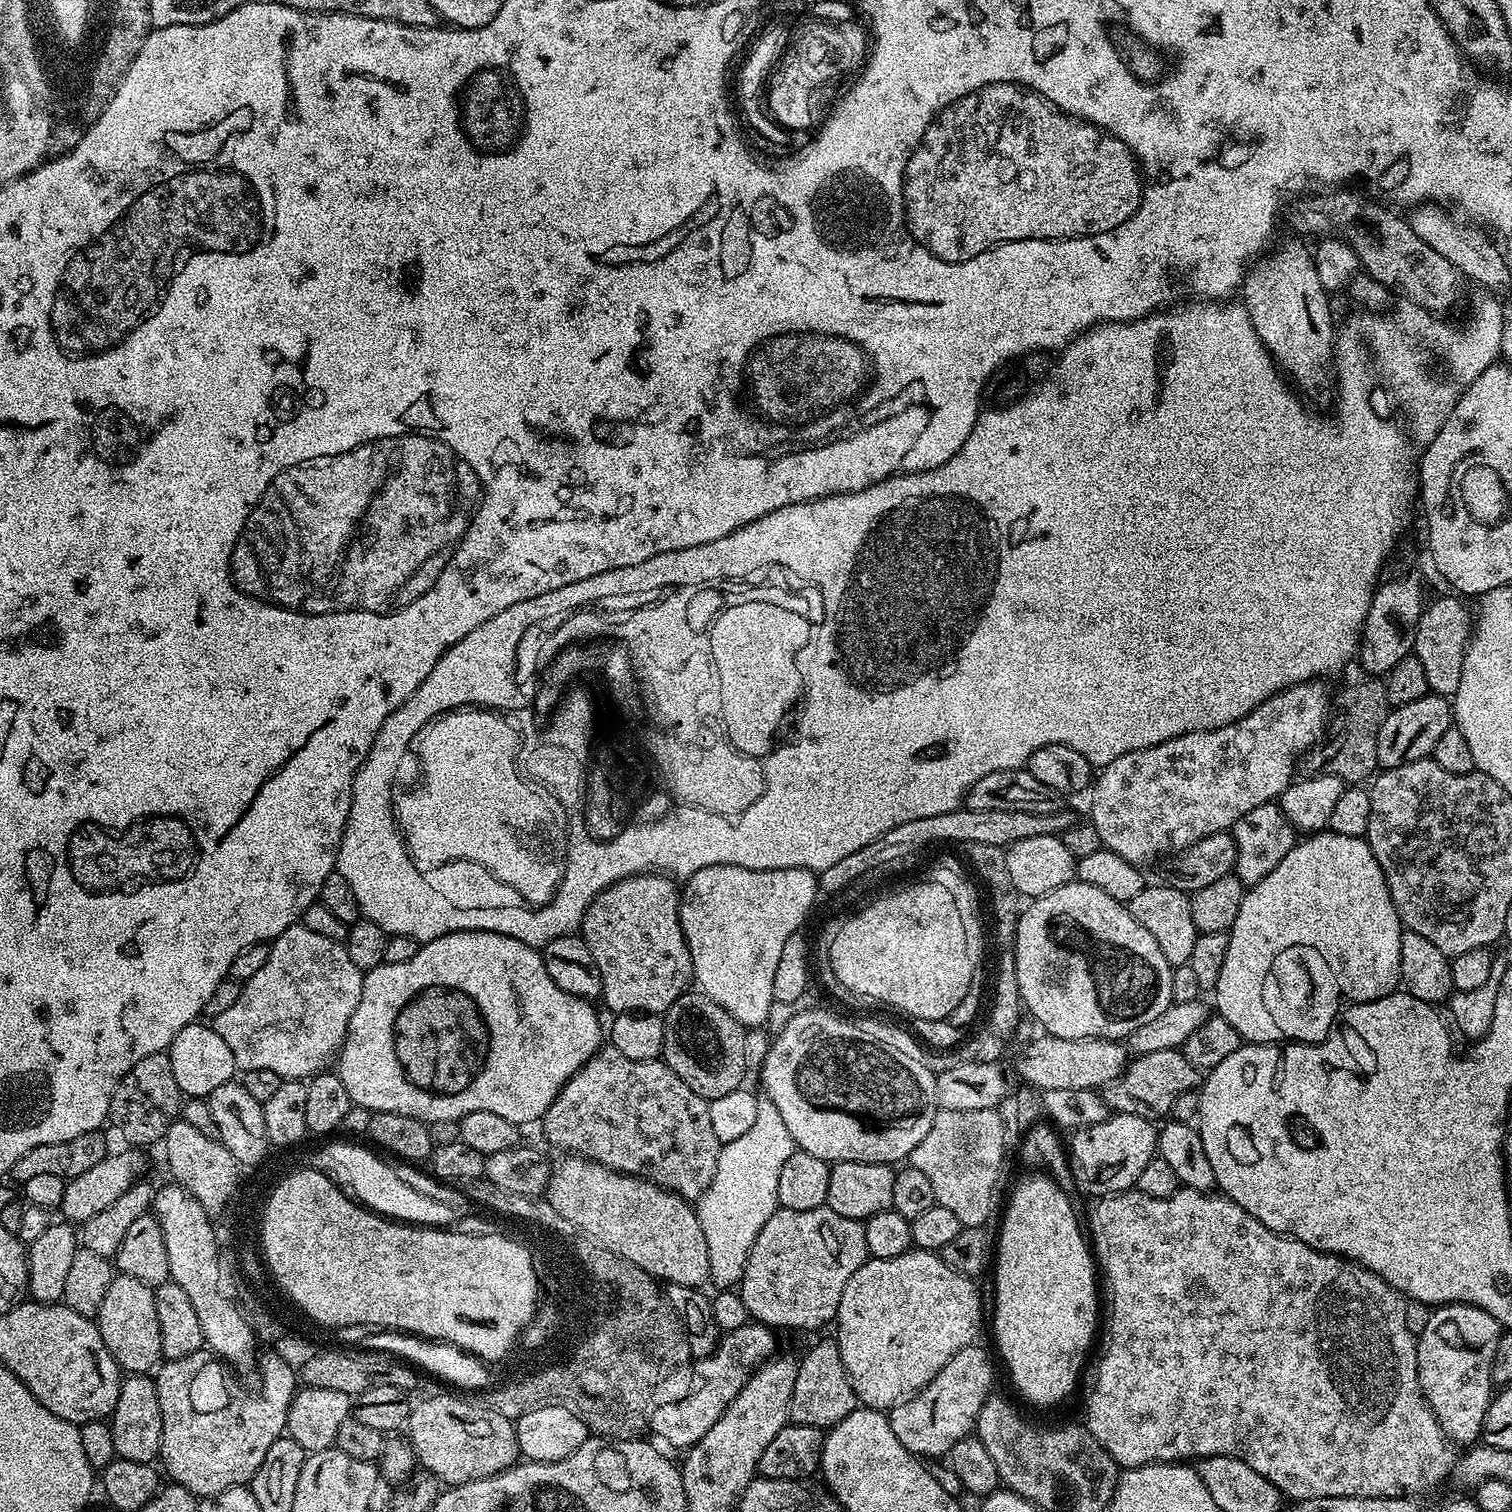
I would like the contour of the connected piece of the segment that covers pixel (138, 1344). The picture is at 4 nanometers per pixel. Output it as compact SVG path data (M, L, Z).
M113 1275L110 1290L106 1290L106 1298L102 1298L100 1313L94 1319L102 1334L102 1342L108 1347L110 1354L125 1373L148 1374L161 1363L162 1334L158 1330L158 1310L154 1310L153 1285L138 1282L138 1278Z

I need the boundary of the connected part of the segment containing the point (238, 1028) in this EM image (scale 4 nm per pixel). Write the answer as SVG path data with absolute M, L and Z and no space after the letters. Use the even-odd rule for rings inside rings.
M297 922L271 941L266 966L262 966L254 978L243 981L238 1002L214 1018L214 1027L218 1036L230 1046L241 1073L272 1070L284 1080L311 1078L325 1071L329 1067L328 1059L339 1053L348 1035L350 1018L354 1010L358 1010L363 981L364 972L351 962L341 941L322 938L322 934L314 934L314 930L306 930L303 922Z

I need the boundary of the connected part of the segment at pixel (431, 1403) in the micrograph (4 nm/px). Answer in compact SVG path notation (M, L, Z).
M446 1394L450 1396L428 1396L421 1404L412 1404L412 1413L408 1415L406 1425L407 1443L412 1449L412 1455L424 1468L429 1468L431 1475L441 1485L465 1484L478 1478L490 1478L499 1472L505 1472L521 1459L516 1425L502 1414L494 1414L494 1410L484 1408L477 1402L465 1398L460 1394Z

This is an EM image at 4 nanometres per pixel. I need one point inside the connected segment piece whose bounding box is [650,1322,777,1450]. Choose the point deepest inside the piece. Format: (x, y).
(718, 1378)

